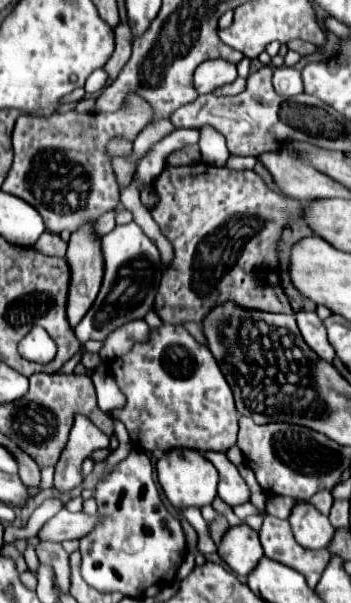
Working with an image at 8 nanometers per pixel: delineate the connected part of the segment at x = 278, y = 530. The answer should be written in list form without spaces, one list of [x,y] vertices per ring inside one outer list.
[[[264,516],[264,524],[260,528],[260,542],[264,554],[280,564],[296,568],[308,582],[308,586],[315,587],[330,561],[332,555],[327,549],[306,550],[302,548],[292,534],[290,522],[280,520],[274,516]]]

